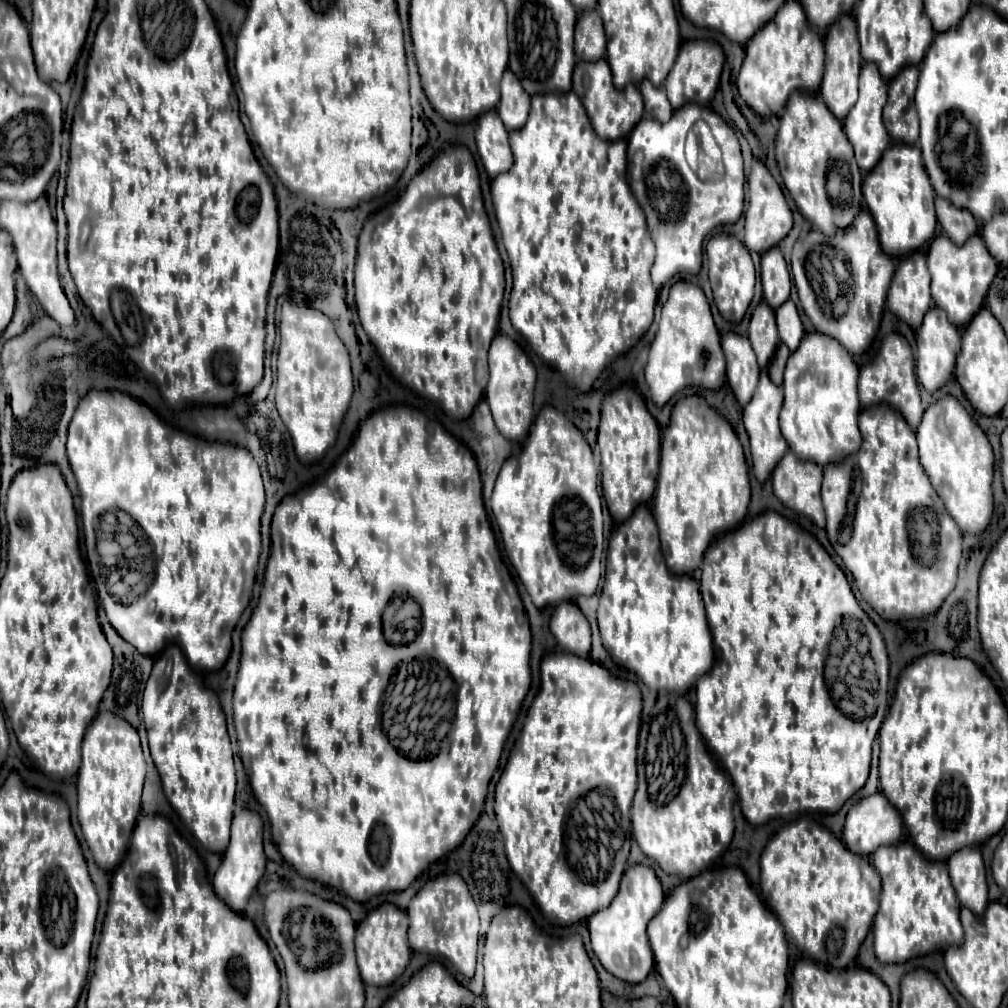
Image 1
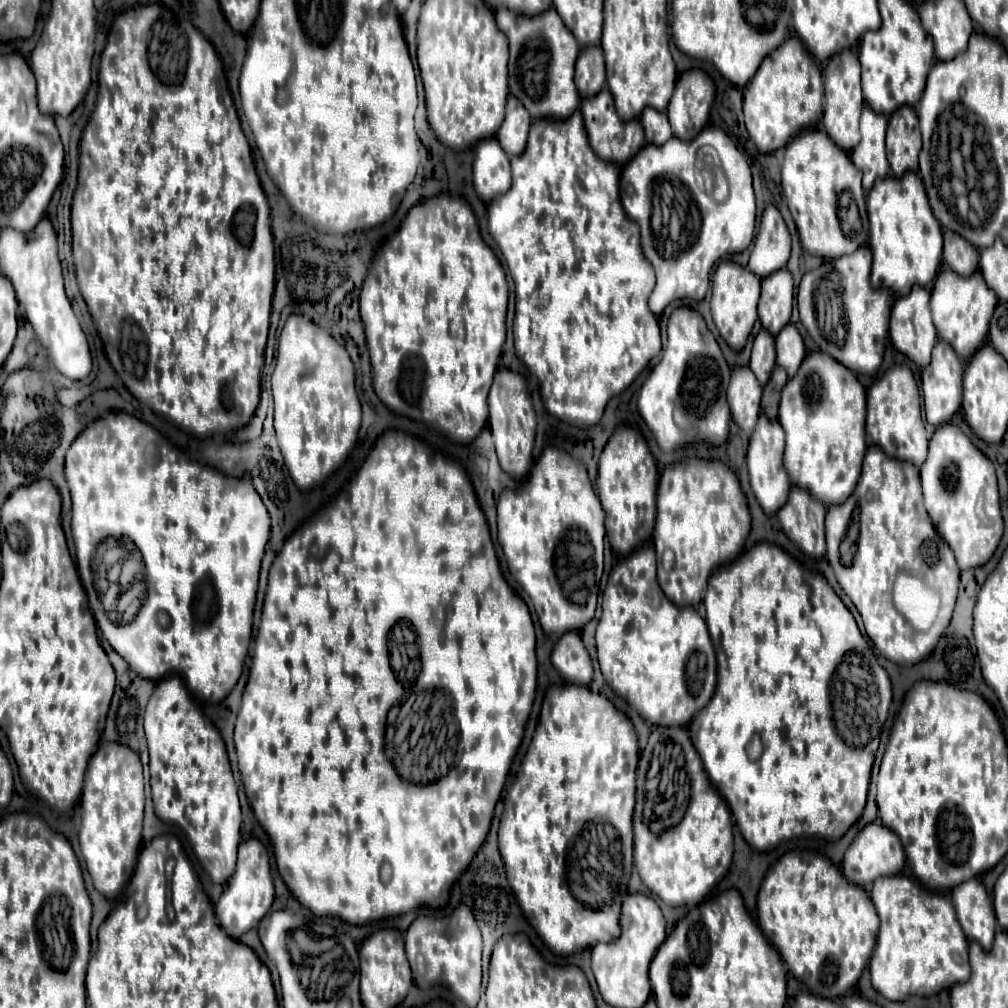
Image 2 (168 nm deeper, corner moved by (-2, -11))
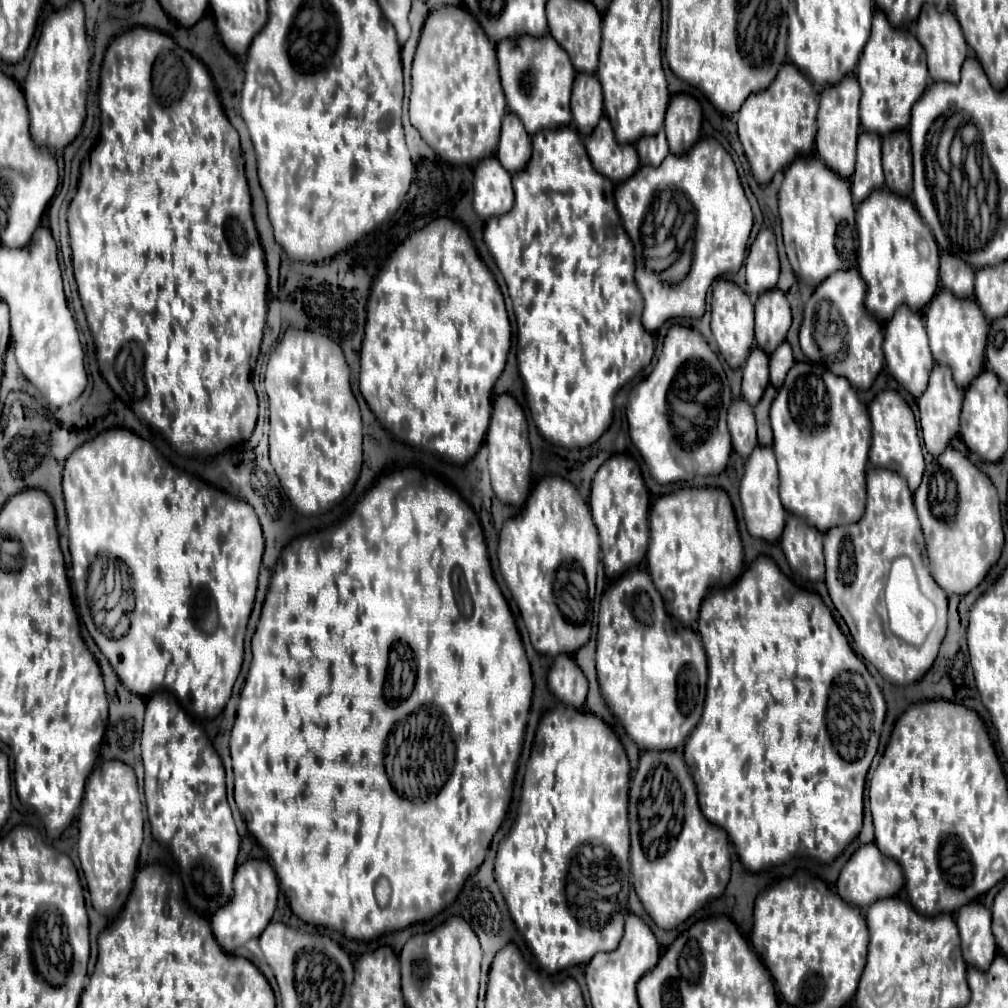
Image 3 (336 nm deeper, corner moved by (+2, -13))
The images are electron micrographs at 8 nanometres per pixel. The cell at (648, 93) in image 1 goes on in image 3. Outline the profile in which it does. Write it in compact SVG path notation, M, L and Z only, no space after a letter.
M660 131L656 137L642 137L636 143L636 151L640 155L640 165L658 167L668 155L668 143L664 131Z

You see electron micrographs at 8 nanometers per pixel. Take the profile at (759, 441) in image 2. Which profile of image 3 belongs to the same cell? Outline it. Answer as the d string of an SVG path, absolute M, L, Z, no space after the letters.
M756 447L748 457L746 471L740 481L740 501L742 501L748 533L768 543L776 543L780 539L780 531L784 531L786 509L782 507L778 495L778 467L776 467L776 457L772 447Z

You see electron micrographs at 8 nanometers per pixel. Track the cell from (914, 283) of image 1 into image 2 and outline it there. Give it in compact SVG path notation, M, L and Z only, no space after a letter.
M912 289L912 293L898 297L892 307L892 317L890 317L890 339L898 351L902 351L906 357L910 357L916 365L924 367L930 363L930 353L932 347L936 345L936 327L932 325L930 317L930 291L928 289Z

